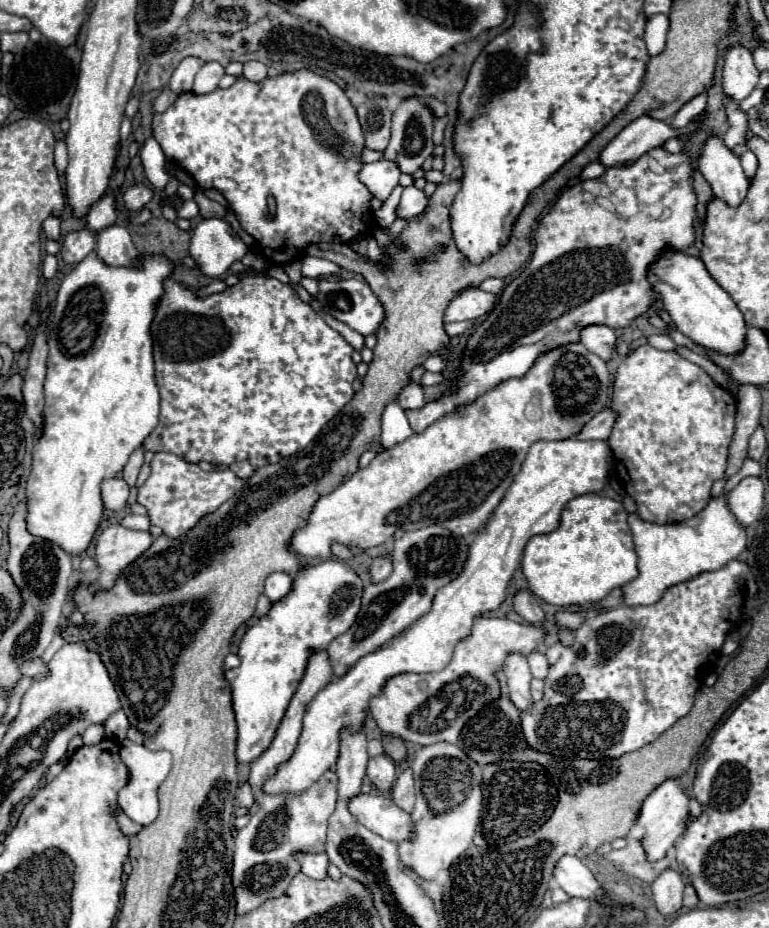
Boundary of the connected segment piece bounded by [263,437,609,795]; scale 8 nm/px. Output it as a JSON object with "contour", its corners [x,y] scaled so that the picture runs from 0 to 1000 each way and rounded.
{"contour":[[[748,471],[735,475],[698,475],[688,482],[678,508],[667,516],[649,546],[641,551],[631,572],[618,574],[610,587],[610,602],[602,615],[579,633],[573,633],[563,645],[563,656],[540,669],[532,678],[508,689],[503,697],[490,704],[469,708],[459,721],[417,742],[399,760],[394,773],[394,788],[386,807],[376,820],[360,827],[360,833],[345,842],[345,855],[394,855],[436,824],[441,816],[441,788],[454,781],[459,788],[472,783],[477,760],[485,749],[493,749],[501,734],[516,725],[560,725],[573,723],[586,706],[589,697],[610,686],[615,667],[625,661],[641,658],[657,645],[659,626],[667,622],[683,585],[701,574],[714,574],[727,566],[730,548],[745,536],[782,529],[792,512],[792,480],[789,475],[753,475]]]}

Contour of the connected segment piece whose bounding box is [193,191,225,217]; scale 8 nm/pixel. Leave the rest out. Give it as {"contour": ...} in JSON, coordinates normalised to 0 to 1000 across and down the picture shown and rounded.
{"contour":[[[254,206],[251,214],[259,221],[259,232],[261,234],[293,234],[293,225],[282,217],[269,214],[261,206]]]}

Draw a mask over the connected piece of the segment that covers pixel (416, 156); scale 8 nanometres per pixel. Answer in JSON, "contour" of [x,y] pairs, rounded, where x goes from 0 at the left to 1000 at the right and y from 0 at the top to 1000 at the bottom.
{"contour":[[[529,105],[521,109],[521,113],[516,115],[516,120],[511,122],[511,133],[508,133],[508,152],[501,161],[501,171],[516,173],[519,182],[524,186],[540,186],[550,173],[555,169],[560,169],[563,165],[563,133],[566,126],[563,122],[558,122],[558,113],[553,113],[553,109],[547,105]]]}

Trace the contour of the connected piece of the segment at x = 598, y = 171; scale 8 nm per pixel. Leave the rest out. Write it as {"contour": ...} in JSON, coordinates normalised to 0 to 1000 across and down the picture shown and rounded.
{"contour":[[[771,173],[771,176],[766,176],[766,178],[756,184],[753,193],[756,193],[756,195],[763,195],[763,193],[776,193],[776,191],[782,191],[782,189],[784,189],[784,184],[787,184],[787,180],[784,180],[779,173]]]}

